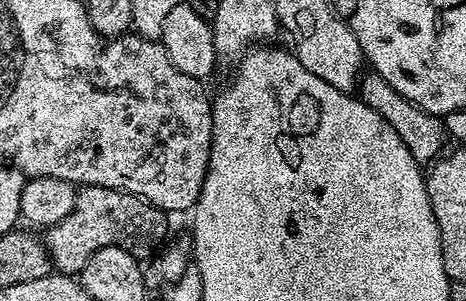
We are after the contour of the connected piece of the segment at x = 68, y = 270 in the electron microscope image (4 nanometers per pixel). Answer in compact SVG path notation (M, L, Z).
M85 186L77 193L71 215L48 228L43 239L45 249L53 259L54 269L66 276L76 277L83 266L91 262L94 254L104 248L122 248L130 252L138 262L156 257L166 243L165 235L169 232L169 224L165 220L168 220L166 213L161 209L129 192L103 186Z

